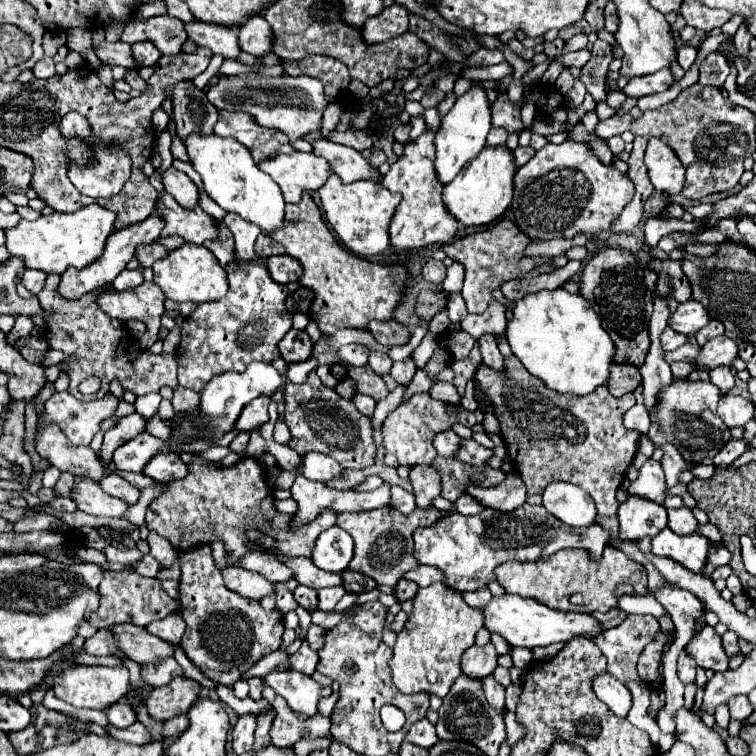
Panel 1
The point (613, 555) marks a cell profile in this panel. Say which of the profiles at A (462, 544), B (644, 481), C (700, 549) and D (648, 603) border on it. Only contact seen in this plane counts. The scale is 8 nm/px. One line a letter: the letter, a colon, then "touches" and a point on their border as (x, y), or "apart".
A: touches (550, 555)
B: apart
C: apart
D: touches (629, 594)

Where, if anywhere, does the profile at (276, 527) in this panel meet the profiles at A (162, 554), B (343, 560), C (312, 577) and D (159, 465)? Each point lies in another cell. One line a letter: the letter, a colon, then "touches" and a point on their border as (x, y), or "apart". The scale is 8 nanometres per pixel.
A: touches (166, 539)
B: touches (319, 535)
C: touches (292, 557)
D: touches (179, 478)

